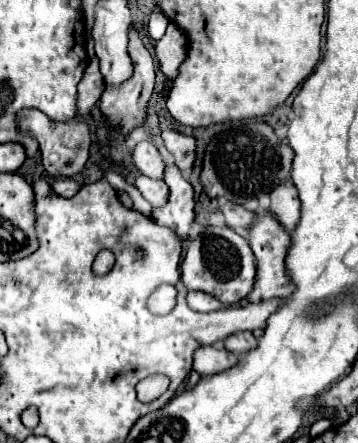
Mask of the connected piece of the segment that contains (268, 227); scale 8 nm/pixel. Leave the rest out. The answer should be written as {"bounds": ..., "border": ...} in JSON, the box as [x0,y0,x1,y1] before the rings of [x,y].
{"bounds":[250,210,292,302],"border":[[[270,210],[256,212],[256,220],[250,226],[250,248],[256,256],[256,282],[250,292],[250,302],[262,302],[272,298],[288,298],[292,294],[292,282],[288,280],[284,272],[284,258],[290,244],[290,234],[284,230],[284,226],[278,222],[278,218]]]}

